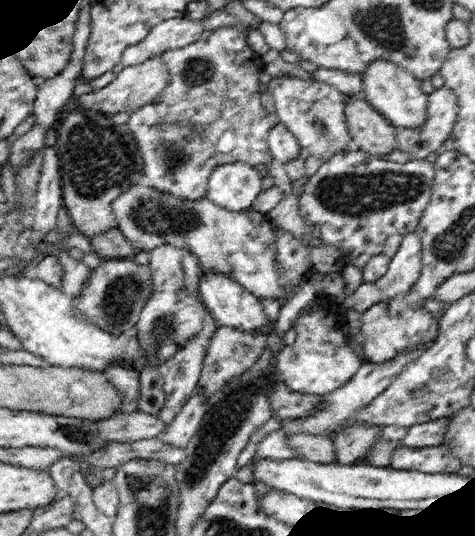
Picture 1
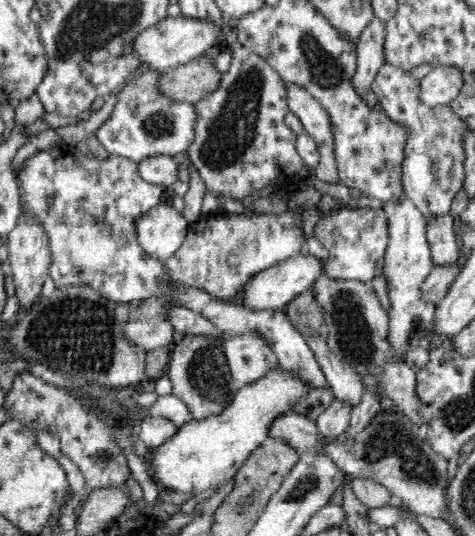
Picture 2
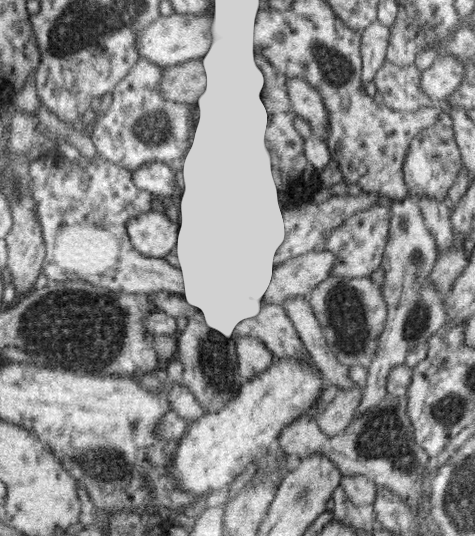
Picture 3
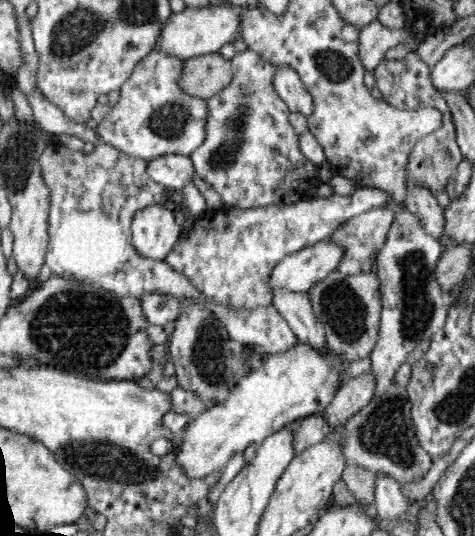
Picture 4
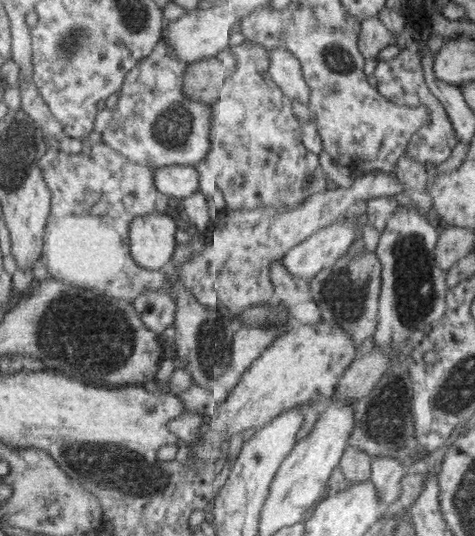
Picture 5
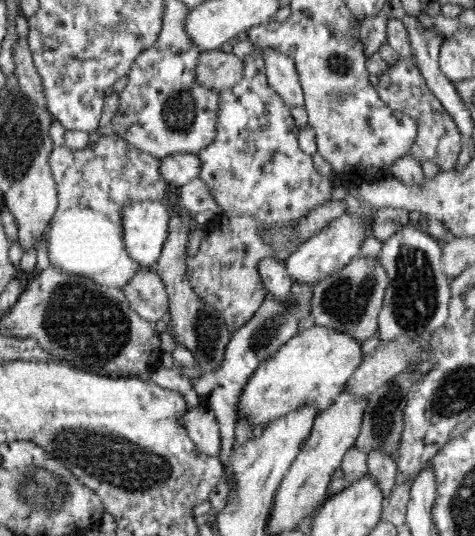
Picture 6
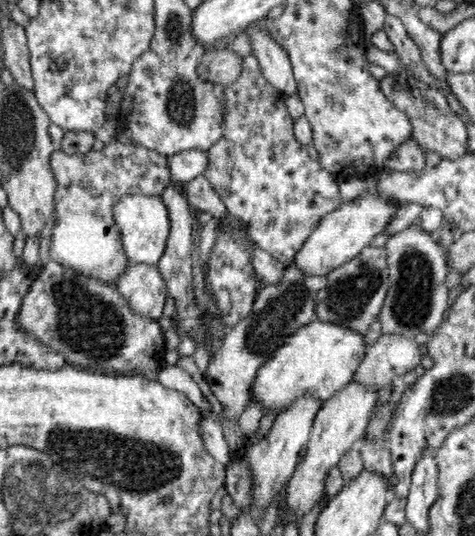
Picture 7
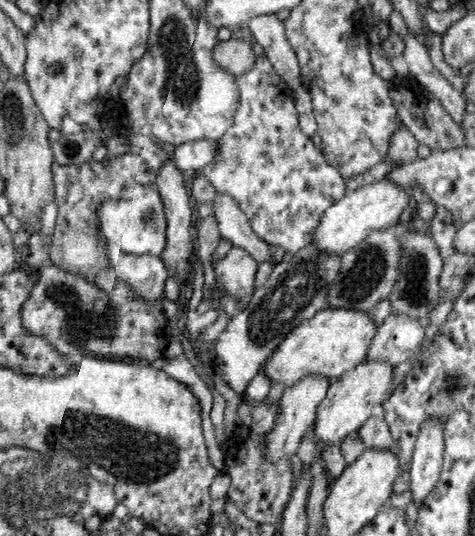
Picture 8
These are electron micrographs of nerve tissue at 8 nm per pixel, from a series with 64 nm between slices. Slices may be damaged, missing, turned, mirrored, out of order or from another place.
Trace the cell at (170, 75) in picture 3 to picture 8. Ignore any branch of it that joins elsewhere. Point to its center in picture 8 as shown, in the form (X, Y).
(236, 56)

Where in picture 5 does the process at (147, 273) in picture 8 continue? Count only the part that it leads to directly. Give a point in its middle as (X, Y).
(158, 310)

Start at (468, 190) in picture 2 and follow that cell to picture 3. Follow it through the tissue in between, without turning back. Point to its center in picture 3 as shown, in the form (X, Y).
(470, 138)

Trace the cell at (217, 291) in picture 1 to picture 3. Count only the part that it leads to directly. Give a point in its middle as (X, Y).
(295, 279)

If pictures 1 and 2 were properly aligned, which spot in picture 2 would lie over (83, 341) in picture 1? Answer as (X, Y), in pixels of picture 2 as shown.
(225, 439)

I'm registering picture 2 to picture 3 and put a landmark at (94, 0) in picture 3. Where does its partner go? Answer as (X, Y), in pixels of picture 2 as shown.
(98, 3)

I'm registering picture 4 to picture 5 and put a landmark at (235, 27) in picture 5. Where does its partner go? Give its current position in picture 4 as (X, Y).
(239, 35)

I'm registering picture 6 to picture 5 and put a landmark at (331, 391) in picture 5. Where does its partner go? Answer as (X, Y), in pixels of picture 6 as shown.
(332, 401)

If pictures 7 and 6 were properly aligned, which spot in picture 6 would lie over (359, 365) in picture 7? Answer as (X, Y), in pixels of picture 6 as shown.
(361, 362)

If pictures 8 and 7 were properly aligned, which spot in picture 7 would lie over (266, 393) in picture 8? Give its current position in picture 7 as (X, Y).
(263, 403)

